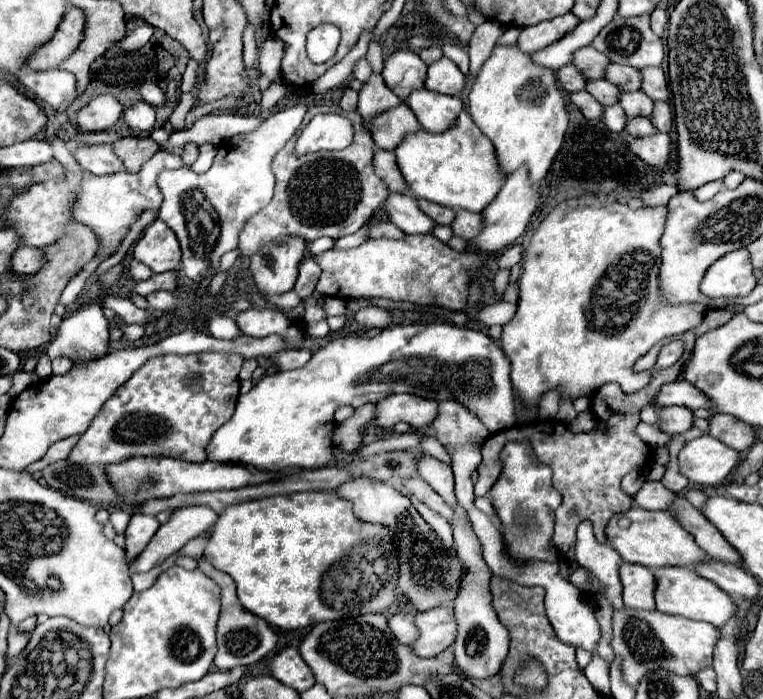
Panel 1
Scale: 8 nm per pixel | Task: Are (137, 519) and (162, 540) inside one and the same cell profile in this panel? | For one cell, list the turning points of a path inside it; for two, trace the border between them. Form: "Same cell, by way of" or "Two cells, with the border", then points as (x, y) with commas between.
Two cells, with the border (129, 563), (132, 563), (142, 553), (142, 550), (146, 548), (148, 542), (150, 542), (152, 536), (154, 536), (161, 525)

